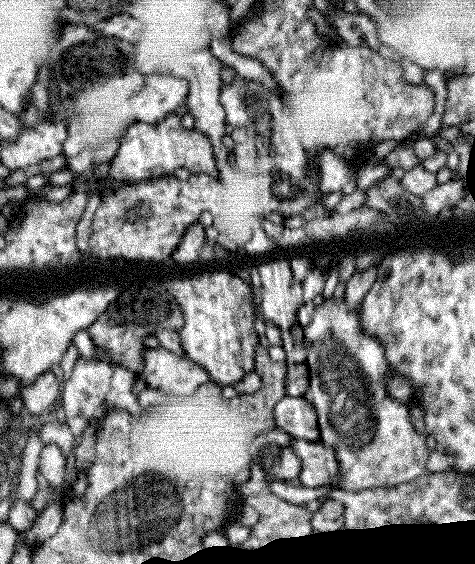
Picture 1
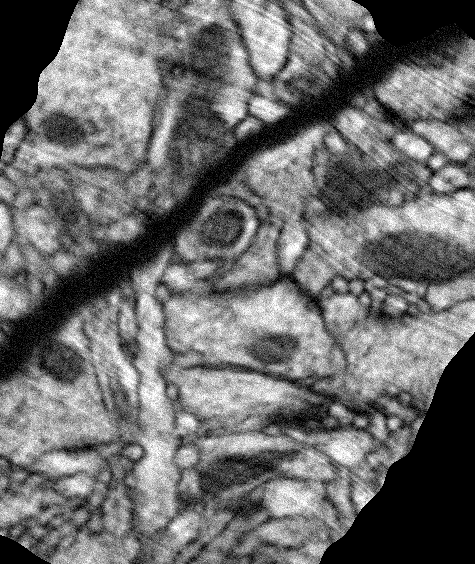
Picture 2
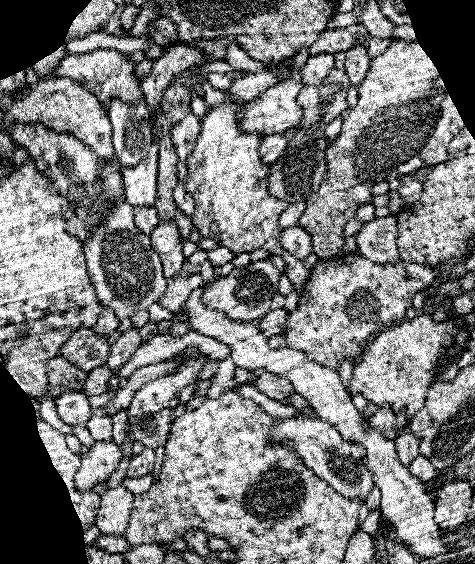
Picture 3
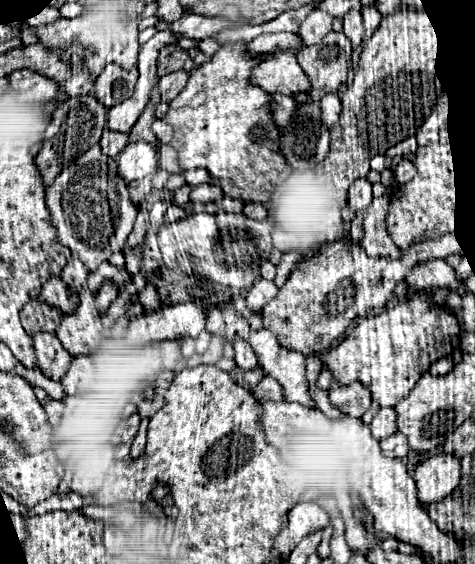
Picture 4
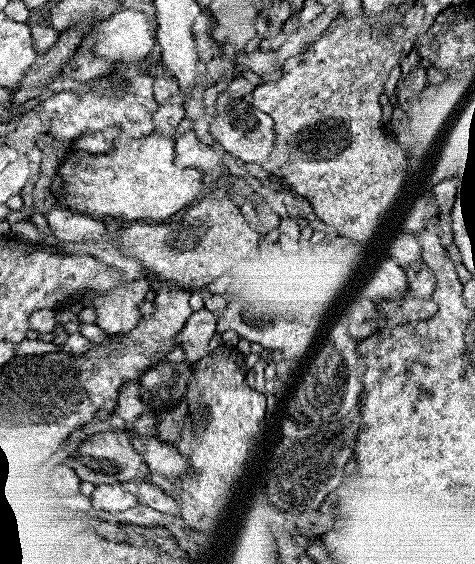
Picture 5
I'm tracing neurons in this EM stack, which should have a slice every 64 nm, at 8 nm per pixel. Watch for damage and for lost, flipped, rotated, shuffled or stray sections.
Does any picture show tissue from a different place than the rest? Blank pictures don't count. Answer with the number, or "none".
none

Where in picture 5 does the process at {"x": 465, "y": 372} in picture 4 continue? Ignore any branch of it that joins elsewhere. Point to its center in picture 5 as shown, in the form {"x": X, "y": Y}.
{"x": 122, "y": 103}

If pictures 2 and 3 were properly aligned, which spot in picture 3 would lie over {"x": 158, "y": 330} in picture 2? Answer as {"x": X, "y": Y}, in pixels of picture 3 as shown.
{"x": 305, "y": 364}

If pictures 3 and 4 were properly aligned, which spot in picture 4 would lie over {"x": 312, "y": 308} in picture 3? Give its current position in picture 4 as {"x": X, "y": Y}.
{"x": 296, "y": 291}

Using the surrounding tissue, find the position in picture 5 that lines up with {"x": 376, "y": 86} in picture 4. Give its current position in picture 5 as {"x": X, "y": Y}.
{"x": 51, "y": 417}

